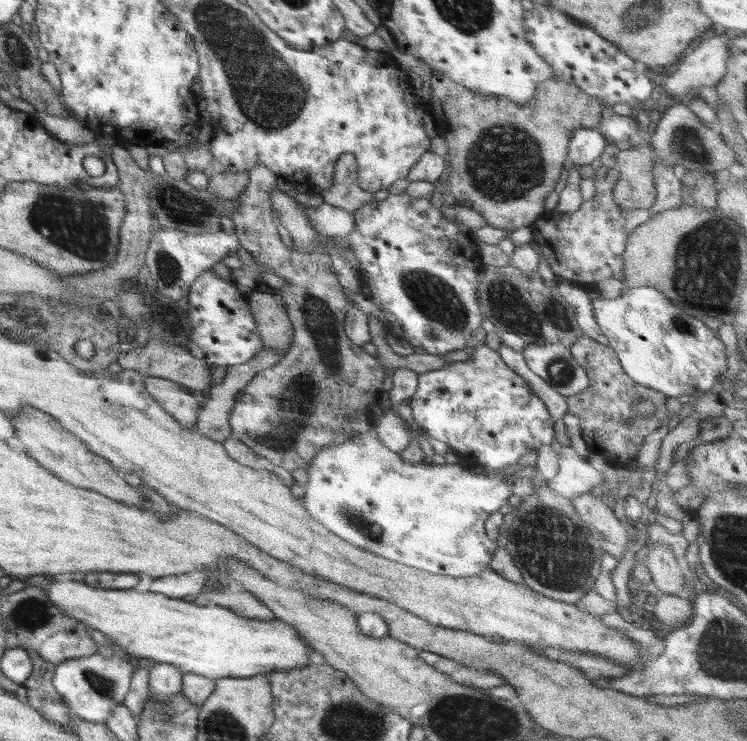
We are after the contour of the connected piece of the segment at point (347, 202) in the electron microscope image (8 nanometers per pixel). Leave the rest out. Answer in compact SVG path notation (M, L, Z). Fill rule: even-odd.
M342 154L334 166L334 184L320 193L323 202L353 213L374 200L373 193L360 188L357 170L354 154Z

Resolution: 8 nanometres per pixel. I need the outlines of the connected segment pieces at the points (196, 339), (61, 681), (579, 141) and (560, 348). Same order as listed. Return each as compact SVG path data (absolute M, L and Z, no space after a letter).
M206 270L192 283L188 294L188 310L189 324L194 331L185 349L195 358L206 360L212 366L229 367L246 363L261 352L263 347L250 313L249 302L244 300L230 278L222 279L216 276L217 272Z
M122 651L120 655L104 657L102 654L94 653L88 656L70 657L55 665L52 686L66 701L73 715L88 722L106 723L106 720L112 716L114 708L120 702L125 702L137 663L128 654L126 656L124 654Z
M580 128L573 132L567 158L576 165L591 164L602 156L604 148L606 148L606 139L598 128Z
M532 344L521 354L528 368L561 396L568 398L589 386L586 371L562 344Z

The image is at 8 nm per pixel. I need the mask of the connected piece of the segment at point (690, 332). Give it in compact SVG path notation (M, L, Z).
M650 285L626 289L618 298L596 298L592 300L594 317L600 331L608 338L610 349L617 355L619 364L634 383L662 392L668 397L688 395L695 392L708 393L726 374L728 368L726 346L721 338L698 318L683 312L674 305L660 289Z

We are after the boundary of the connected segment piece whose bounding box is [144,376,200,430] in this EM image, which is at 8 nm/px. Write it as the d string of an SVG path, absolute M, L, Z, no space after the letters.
M146 377L145 390L158 404L170 413L174 419L185 429L195 429L200 403L197 393L191 393L176 382L171 382L160 377Z

